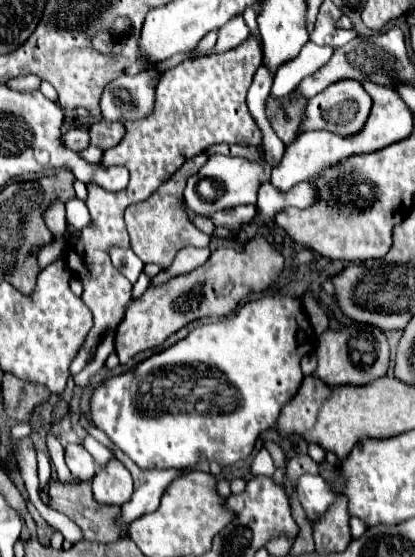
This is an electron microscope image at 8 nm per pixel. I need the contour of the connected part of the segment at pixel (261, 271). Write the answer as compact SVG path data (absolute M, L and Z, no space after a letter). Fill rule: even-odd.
M256 235L244 250L235 248L217 248L209 260L195 268L189 274L175 276L165 284L149 286L143 296L133 300L125 320L115 332L115 352L121 364L127 364L135 354L151 350L165 342L179 328L187 326L193 320L205 316L227 316L237 304L247 298L251 292L261 292L269 288L283 268L283 256L277 248Z

